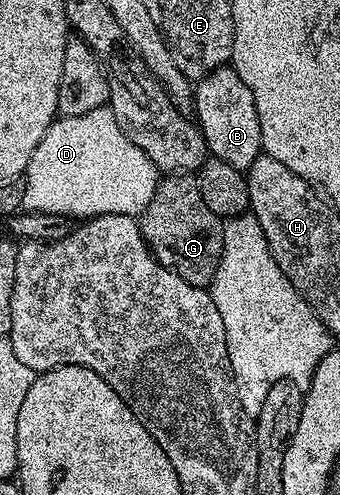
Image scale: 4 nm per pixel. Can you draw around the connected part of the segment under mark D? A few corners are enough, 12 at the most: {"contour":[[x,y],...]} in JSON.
{"contour":[[110,106],[59,117],[22,205],[69,220],[138,216],[158,167]]}

